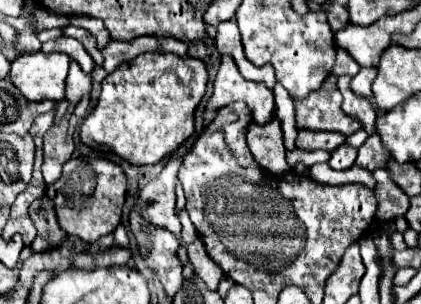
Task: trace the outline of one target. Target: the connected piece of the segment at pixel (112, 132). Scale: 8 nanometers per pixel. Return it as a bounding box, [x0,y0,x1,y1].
[80,54,208,166]

